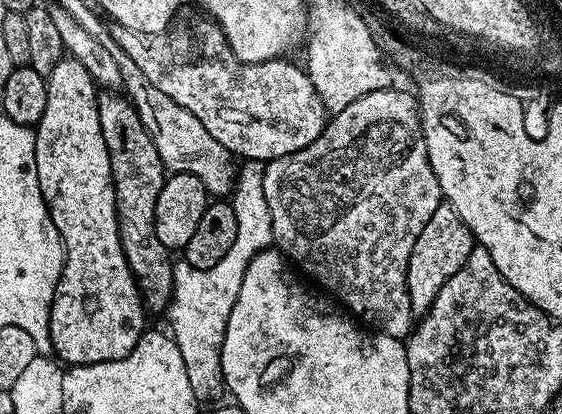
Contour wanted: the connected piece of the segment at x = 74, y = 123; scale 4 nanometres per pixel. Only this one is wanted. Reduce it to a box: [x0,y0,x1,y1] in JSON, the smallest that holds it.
[34,56,148,366]

